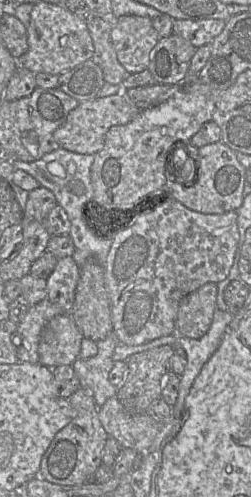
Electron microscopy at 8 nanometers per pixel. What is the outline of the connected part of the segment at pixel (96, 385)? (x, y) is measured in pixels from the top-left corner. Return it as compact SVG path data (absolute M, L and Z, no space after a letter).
M173 333L168 336L156 338L141 345L126 345L118 342L115 335L109 335L97 342L84 337L81 341L80 356L72 365L79 378L80 387L88 388L92 391L95 403L97 407L100 408L107 401L107 399L117 394L118 387L111 384L109 380L109 373L113 368L114 361L127 361L127 359L133 354L162 345L171 345L176 347L180 344L177 341L177 336L179 335Z

